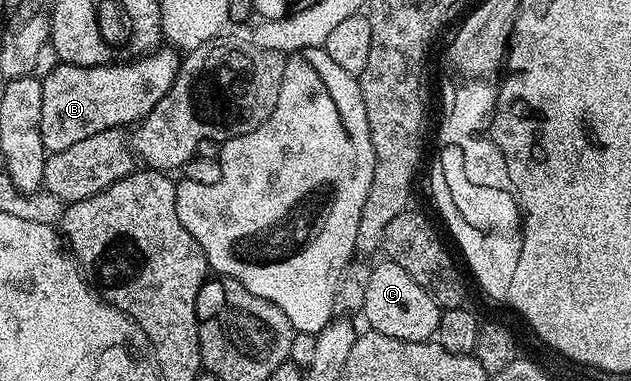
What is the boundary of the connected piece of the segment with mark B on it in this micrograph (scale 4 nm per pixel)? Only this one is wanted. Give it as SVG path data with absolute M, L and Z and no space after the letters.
M161 46L147 56L118 64L87 68L57 63L57 68L42 80L40 133L45 153L66 150L66 146L74 146L74 142L82 142L90 138L90 134L124 128L143 120L176 81L181 59L181 53L175 47Z

